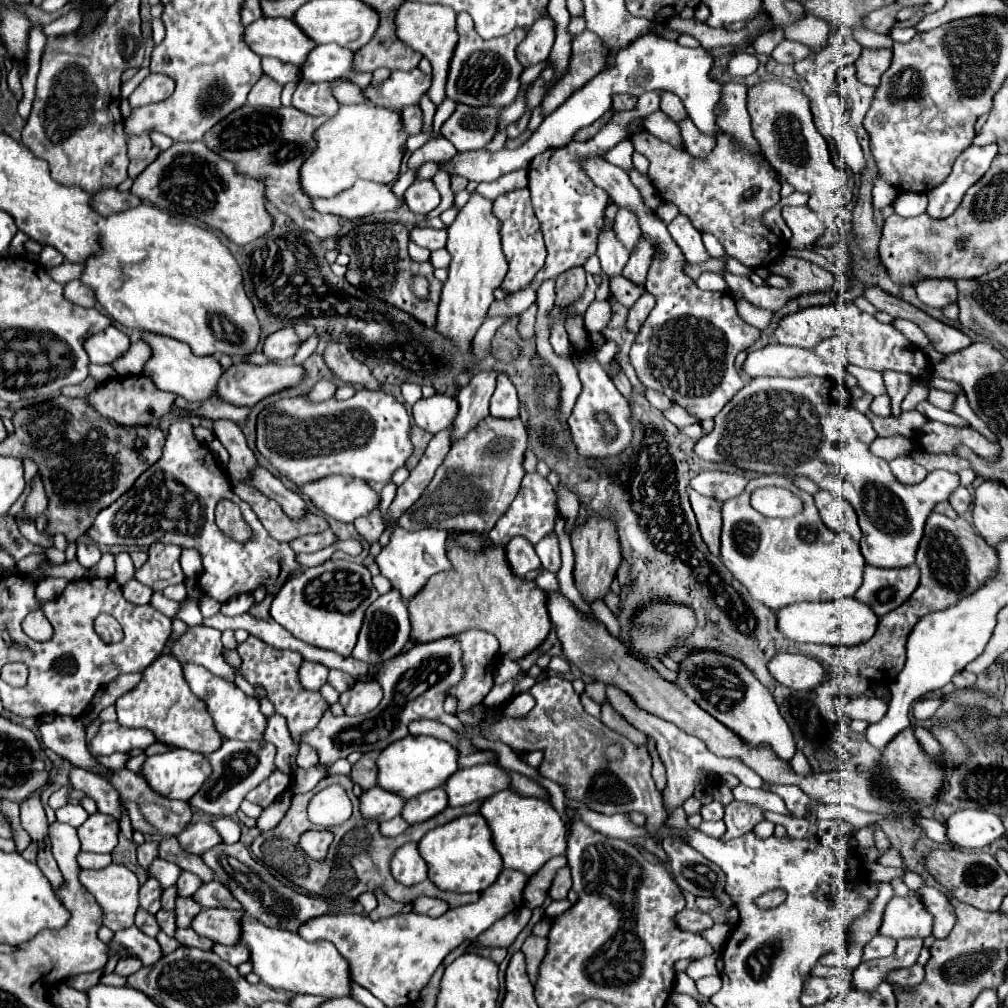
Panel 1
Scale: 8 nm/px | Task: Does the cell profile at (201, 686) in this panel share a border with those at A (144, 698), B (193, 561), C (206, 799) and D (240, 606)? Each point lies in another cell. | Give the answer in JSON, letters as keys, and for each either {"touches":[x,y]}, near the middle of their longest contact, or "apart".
{"A":{"touches":[203,700]},"B":"apart","C":{"touches":[242,740]},"D":"apart"}

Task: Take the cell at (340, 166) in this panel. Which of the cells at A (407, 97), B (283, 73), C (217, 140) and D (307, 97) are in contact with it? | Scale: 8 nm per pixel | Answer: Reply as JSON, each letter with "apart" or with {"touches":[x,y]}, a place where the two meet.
{"A":{"touches":[394,109]},"B":"apart","C":{"touches":[307,158]},"D":{"touches":[335,113]}}

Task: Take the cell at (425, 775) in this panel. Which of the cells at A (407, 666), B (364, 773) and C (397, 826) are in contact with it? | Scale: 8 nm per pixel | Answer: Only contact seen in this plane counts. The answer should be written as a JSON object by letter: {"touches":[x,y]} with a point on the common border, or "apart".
{"A":{"touches":[395,741]},"B":{"touches":[376,768]},"C":"apart"}

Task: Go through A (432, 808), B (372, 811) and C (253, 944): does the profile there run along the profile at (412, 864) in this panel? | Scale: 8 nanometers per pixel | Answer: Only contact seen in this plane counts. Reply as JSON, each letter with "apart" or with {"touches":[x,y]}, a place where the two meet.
{"A":"apart","B":"apart","C":"apart"}

